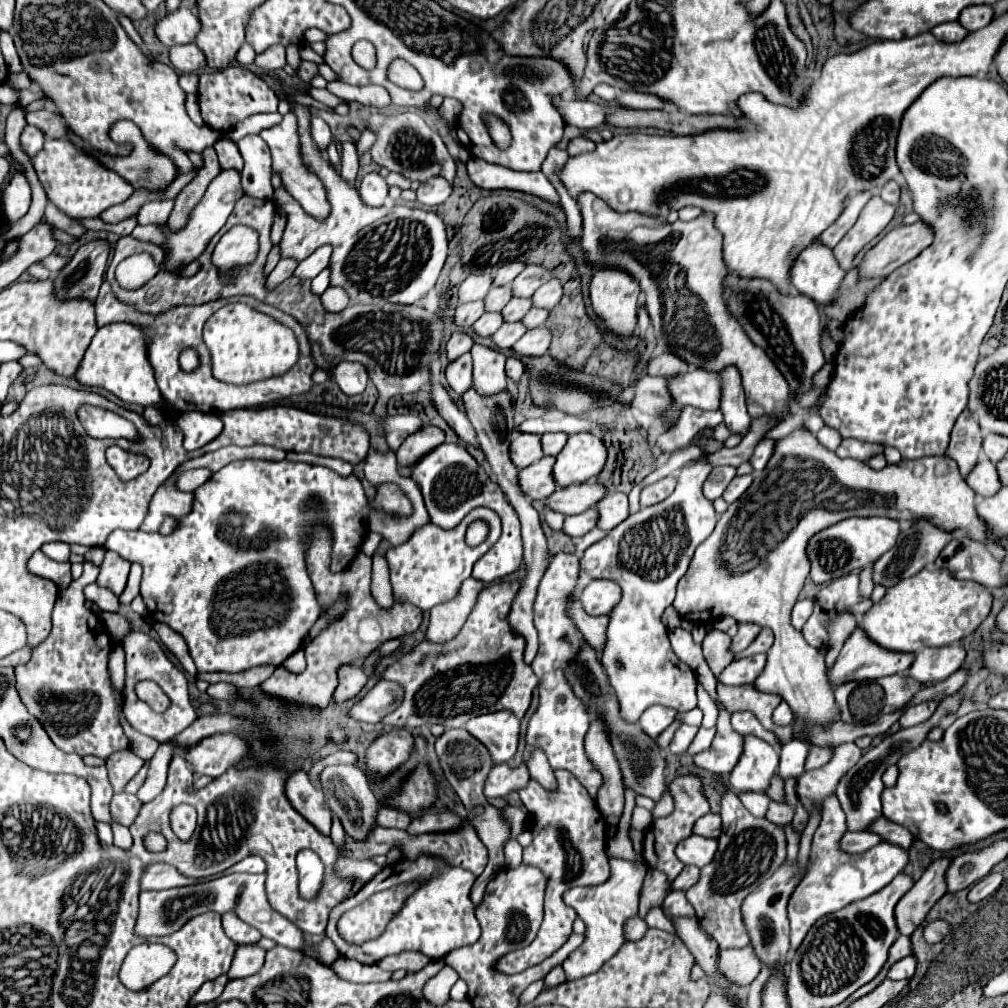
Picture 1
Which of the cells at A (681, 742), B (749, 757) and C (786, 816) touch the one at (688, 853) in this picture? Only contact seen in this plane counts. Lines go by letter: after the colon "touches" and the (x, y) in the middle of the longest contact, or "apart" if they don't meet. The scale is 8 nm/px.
A: apart
B: apart
C: apart

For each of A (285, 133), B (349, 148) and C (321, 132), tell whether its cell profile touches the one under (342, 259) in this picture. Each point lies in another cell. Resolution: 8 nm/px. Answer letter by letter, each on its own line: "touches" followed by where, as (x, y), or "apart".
A: touches (309, 171)
B: touches (345, 178)
C: touches (313, 136)

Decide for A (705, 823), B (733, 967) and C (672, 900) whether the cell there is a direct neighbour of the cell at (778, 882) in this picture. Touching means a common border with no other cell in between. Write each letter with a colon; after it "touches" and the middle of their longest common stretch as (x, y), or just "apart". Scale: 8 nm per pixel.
A: apart
B: touches (755, 954)
C: apart

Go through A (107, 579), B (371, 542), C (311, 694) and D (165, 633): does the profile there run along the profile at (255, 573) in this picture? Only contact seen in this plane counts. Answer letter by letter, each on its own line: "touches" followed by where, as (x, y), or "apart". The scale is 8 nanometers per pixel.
A: touches (119, 555)
B: touches (362, 540)
C: touches (330, 560)
D: touches (183, 639)

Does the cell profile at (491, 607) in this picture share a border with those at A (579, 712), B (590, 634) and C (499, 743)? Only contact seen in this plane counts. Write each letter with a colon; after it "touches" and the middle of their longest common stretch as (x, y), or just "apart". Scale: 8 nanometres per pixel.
A: touches (535, 675)
B: apart
C: touches (493, 712)

